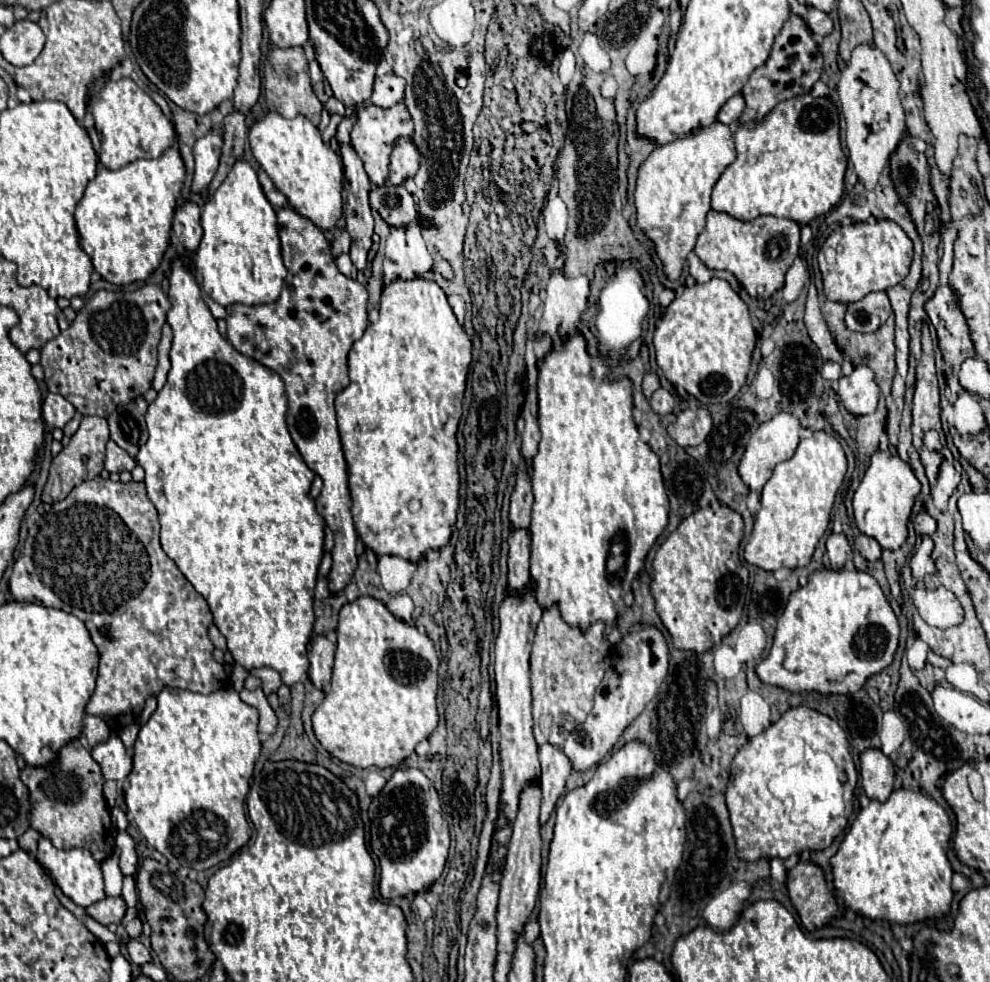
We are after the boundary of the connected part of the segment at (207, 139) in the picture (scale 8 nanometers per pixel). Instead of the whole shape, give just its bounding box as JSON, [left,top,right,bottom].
[191,129,221,193]

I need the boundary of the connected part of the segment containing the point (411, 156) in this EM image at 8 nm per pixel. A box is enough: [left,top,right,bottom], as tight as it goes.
[389,139,421,185]

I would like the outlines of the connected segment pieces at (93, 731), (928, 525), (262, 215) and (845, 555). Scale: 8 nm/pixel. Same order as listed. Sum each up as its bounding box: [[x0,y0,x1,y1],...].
[[83,715,109,745],[913,511,937,535],[195,159,287,305],[827,533,853,569]]

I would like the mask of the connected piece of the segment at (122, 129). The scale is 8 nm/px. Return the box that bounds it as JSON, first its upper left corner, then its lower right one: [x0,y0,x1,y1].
[91,77,175,169]

